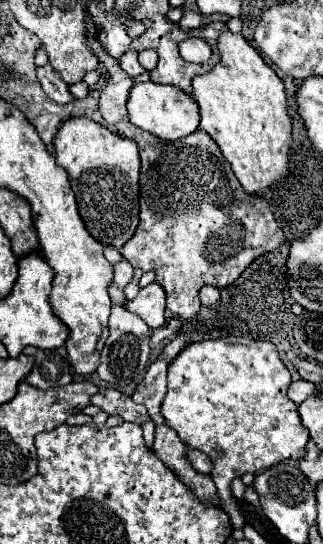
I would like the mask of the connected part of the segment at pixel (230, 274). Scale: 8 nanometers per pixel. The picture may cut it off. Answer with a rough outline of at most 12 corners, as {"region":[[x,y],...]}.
{"region":[[108,70],[100,112],[140,148],[140,224],[120,254],[192,318],[284,244],[204,132],[164,142],[128,120]]}

